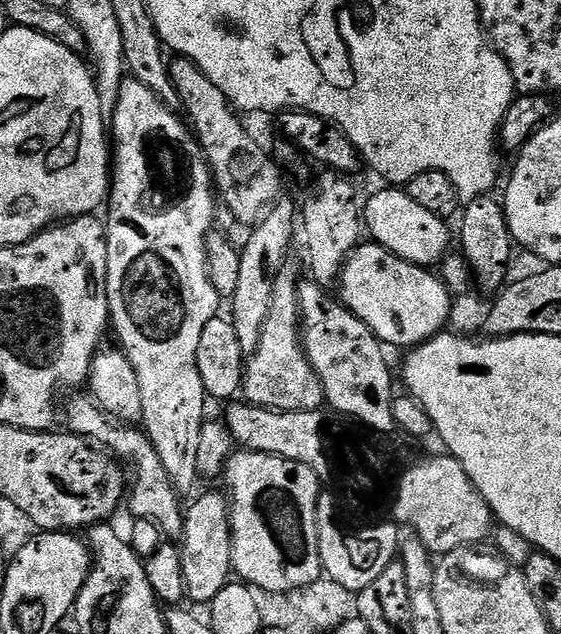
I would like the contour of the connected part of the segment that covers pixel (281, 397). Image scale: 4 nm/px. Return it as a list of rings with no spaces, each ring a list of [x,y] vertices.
[[[292,268],[281,270],[273,281],[271,312],[267,312],[267,324],[261,329],[259,348],[244,363],[243,398],[254,406],[266,406],[269,410],[321,410],[326,405],[323,384],[301,345],[298,285],[299,277]]]

